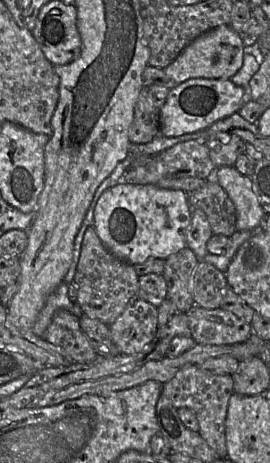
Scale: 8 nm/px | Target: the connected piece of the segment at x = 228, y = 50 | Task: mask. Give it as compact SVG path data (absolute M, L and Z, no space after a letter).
M222 25L189 43L164 70L173 85L196 78L228 80L242 67L245 45L242 35L235 32L230 25Z

